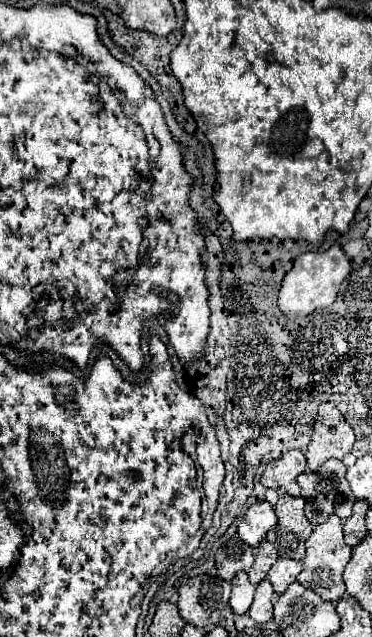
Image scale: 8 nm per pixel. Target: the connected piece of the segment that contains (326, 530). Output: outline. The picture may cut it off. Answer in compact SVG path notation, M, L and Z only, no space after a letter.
M332 516L324 524L316 526L314 532L310 534L310 538L306 540L304 570L300 572L298 582L306 588L314 588L314 592L318 592L324 600L336 602L336 600L344 598L346 592L344 592L342 572L344 572L344 566L350 560L350 554L352 554L352 548L344 544L344 536L342 536L342 520L338 516Z

